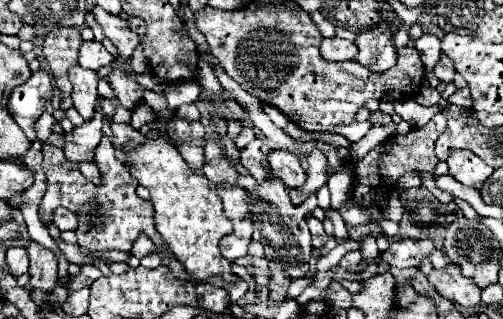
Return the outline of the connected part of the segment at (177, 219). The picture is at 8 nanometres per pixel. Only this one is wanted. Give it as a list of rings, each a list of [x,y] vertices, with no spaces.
[[[147,139],[143,145],[129,143],[125,153],[131,159],[131,175],[149,189],[151,203],[155,207],[155,225],[159,235],[167,241],[169,251],[185,267],[185,271],[195,279],[205,279],[219,275],[225,283],[237,285],[241,279],[233,275],[231,261],[223,259],[219,251],[219,241],[233,231],[231,221],[223,213],[223,203],[217,195],[217,185],[207,181],[203,173],[191,173],[189,165],[179,157],[177,147],[167,139]]]

